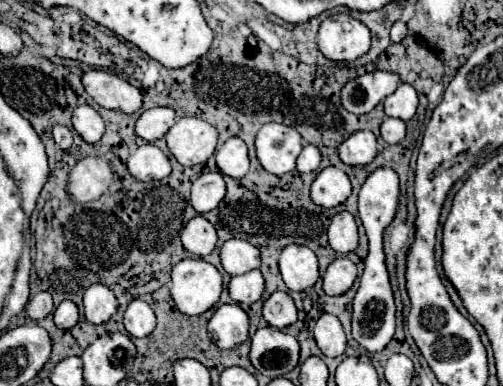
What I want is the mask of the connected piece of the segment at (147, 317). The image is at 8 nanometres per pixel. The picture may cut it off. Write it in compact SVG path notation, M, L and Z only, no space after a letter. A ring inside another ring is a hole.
M134 299L124 313L124 327L132 337L150 335L156 327L156 315L152 307L142 299Z

